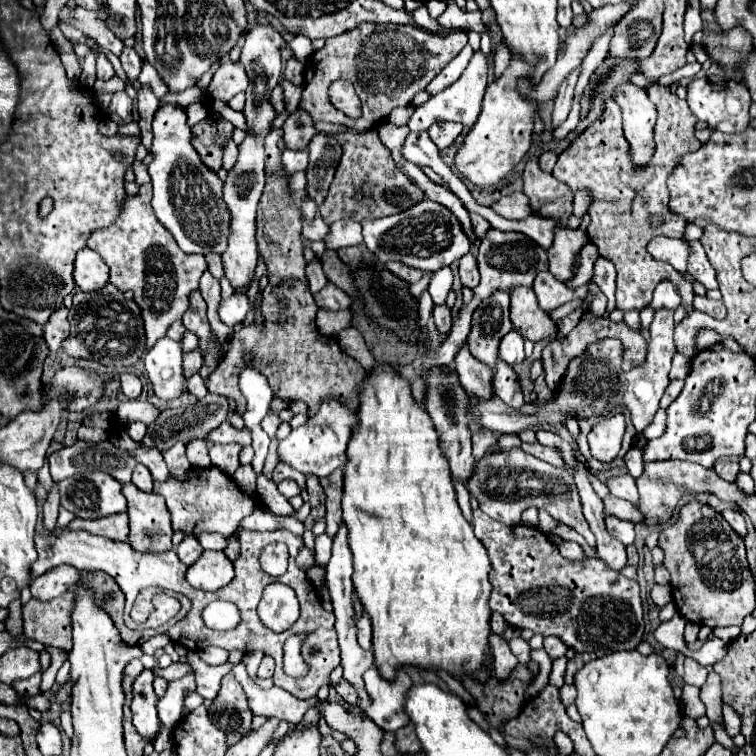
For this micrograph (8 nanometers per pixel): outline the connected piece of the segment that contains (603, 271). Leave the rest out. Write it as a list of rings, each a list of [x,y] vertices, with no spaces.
[[[598,258],[594,262],[594,276],[592,276],[592,282],[596,282],[600,286],[600,290],[606,294],[608,298],[608,306],[610,306],[610,312],[614,308],[614,290],[616,290],[616,270],[614,270],[614,264],[608,260],[608,258]]]

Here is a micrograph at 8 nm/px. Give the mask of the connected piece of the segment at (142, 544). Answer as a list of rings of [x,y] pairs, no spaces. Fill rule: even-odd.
[[[132,482],[122,486],[122,494],[128,500],[130,516],[130,536],[128,542],[136,552],[168,552],[172,550],[172,524],[166,502],[156,492],[144,494],[132,486]]]

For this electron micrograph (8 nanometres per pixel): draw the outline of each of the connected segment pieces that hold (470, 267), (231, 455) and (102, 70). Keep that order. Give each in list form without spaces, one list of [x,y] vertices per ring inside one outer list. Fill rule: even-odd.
[[[472,252],[460,258],[460,278],[462,278],[462,284],[466,288],[476,288],[480,282],[478,262],[476,262],[476,256]]]
[[[212,444],[210,446],[212,466],[226,472],[226,476],[232,476],[234,470],[240,466],[240,462],[238,462],[240,450],[242,448],[238,444]]]
[[[100,54],[100,56],[98,56],[96,66],[98,66],[96,76],[98,76],[100,80],[110,80],[110,78],[114,78],[114,74],[116,74],[116,72],[114,72],[114,68],[112,68],[110,60],[106,58],[106,54]]]

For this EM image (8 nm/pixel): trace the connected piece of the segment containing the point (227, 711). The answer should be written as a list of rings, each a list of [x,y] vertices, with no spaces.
[[[232,674],[222,678],[222,688],[208,708],[210,720],[226,734],[248,736],[252,732],[252,712],[246,694]]]

